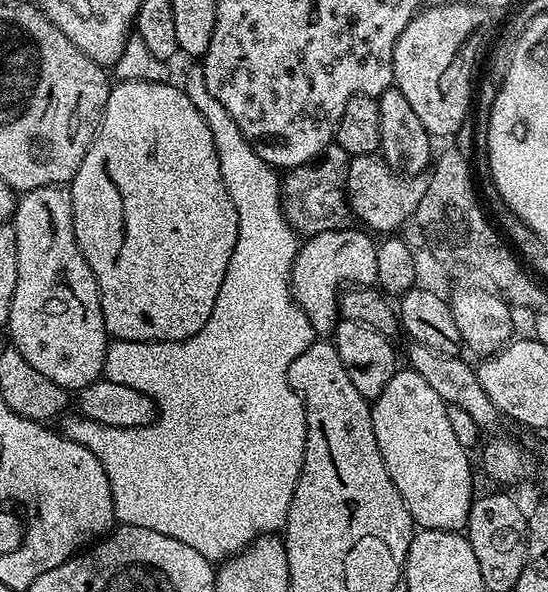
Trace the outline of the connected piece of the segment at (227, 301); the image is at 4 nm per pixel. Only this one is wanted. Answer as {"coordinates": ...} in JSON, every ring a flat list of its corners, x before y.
{"coordinates":[[194,69,186,75,184,82,186,96,200,109,208,129,212,129,212,141,216,145,216,157,220,161,220,173,226,186,228,197,236,209,238,218,238,236,236,237,236,249,232,249,232,257,228,261,228,273,224,273,224,281,220,285,220,293,216,293,216,305,212,305,212,317,204,321,204,329,196,333,191,339,184,339,180,343,165,344,166,359,149,359,146,355,138,355,134,359,134,371,138,375,150,375,150,387,148,394,154,400,157,407,157,415,153,423,147,427,113,427,112,425,100,425,100,421,83,419,77,413,70,413,61,420,61,434,66,438,84,445,104,465,104,473,108,477,108,485,112,489,114,498,114,518,119,524,128,527,139,527,140,529,152,529,156,533,164,533,164,537,176,537,176,541,184,541,196,549,203,557,211,561,225,561,231,555,237,555,243,551,253,539,260,535,278,533,286,526,288,509,292,505,292,493,298,484,298,478,302,472,302,458,306,448,306,409,304,400,299,392,290,388,288,381,288,369,308,345,316,342,316,332,312,321,300,309,300,305,294,300,290,291,290,270,294,259,298,256,300,236,290,222,286,219,286,213,282,209,282,188,280,186,280,175,275,168,258,156,252,149,252,145,242,136,236,121,228,117,228,109,208,93,208,85,204,81,201,70]]}

